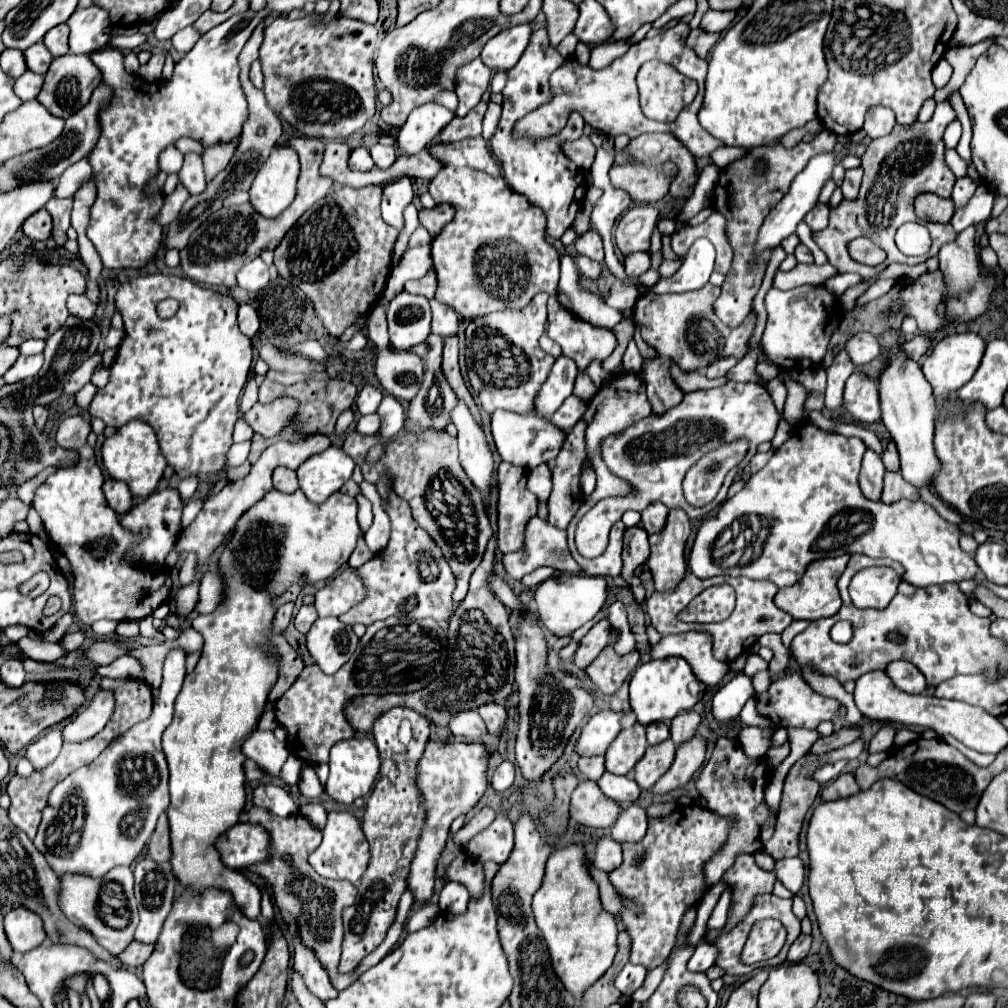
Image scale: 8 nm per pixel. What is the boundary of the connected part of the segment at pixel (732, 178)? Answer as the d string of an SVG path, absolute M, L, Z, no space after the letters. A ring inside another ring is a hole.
M824 129L810 143L800 141L794 149L786 149L780 141L776 141L772 145L762 145L762 147L750 149L742 159L720 169L718 183L712 191L712 205L726 219L726 233L728 233L728 241L734 249L734 261L722 283L722 295L714 303L714 313L728 327L740 325L744 321L744 317L750 313L752 299L760 289L766 265L770 261L772 249L766 249L760 255L756 255L756 249L754 249L760 225L764 223L770 209L784 197L792 179L802 171L802 167L808 165L810 157L814 157L816 153L834 149L836 139L838 139L836 133ZM758 159L764 159L768 163L768 171L762 175L756 173L756 169L754 169Z

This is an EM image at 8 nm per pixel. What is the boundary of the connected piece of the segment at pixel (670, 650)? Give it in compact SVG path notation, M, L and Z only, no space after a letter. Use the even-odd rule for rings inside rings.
M688 631L682 635L662 637L656 647L652 647L652 659L664 659L666 655L678 655L688 661L692 673L712 689L722 683L728 675L730 665L714 659L712 655L712 637L700 631Z

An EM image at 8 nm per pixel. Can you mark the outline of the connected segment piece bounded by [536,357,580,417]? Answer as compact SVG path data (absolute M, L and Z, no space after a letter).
M558 357L548 381L540 389L540 397L536 399L536 413L550 417L562 405L562 401L572 395L574 379L578 373L580 369L572 359Z

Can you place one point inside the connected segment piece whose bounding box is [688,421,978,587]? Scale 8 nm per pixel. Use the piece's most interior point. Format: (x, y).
(780, 522)

